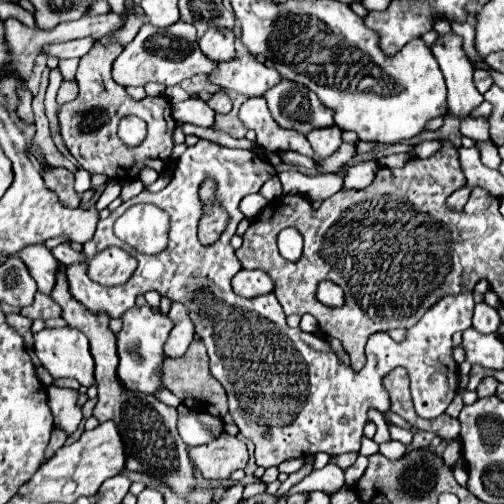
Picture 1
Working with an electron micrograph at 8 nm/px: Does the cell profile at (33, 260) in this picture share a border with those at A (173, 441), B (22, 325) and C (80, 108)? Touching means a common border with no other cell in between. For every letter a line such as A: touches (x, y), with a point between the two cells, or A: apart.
A: touches (56, 279)
B: apart
C: apart

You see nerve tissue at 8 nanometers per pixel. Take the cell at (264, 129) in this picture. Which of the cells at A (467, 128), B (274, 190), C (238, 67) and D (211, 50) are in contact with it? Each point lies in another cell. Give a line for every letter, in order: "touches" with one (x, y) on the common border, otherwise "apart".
A: apart
B: apart
C: touches (255, 97)
D: apart

